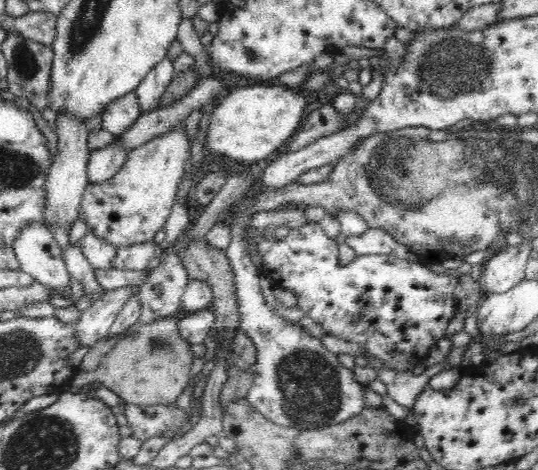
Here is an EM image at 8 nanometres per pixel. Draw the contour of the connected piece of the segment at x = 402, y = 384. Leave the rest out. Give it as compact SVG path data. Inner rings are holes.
M446 360L428 367L420 374L413 374L412 370L397 371L383 367L375 369L378 373L377 379L383 381L388 389L391 399L394 399L400 406L412 408L419 397L419 393L428 385L433 375L439 373L448 365Z

